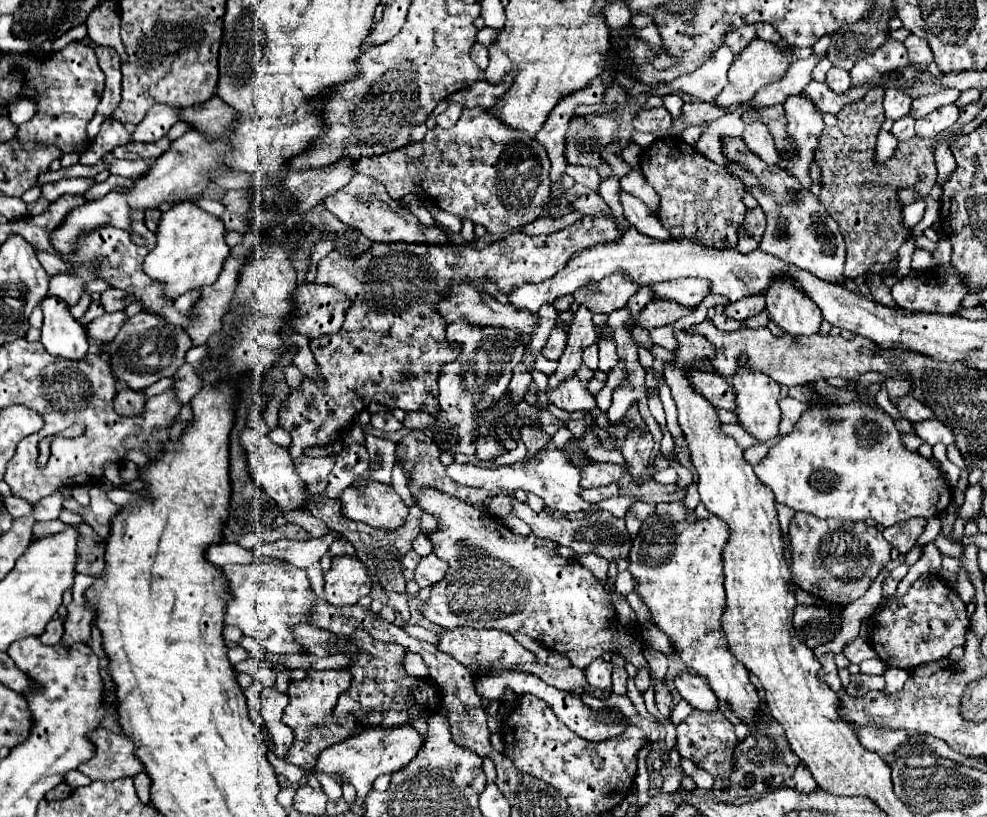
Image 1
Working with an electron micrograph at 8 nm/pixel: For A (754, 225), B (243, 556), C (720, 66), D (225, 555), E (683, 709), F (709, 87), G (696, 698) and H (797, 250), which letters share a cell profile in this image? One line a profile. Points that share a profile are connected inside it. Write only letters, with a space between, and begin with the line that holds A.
A
B D
C F
E
G
H

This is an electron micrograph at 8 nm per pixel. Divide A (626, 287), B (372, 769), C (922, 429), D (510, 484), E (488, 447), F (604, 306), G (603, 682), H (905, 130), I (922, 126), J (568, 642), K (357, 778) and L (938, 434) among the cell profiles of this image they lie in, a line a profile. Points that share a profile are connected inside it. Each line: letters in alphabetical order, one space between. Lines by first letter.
A F
B K
C L
D
E
G
H
I
J

